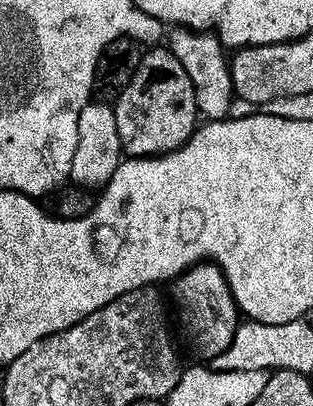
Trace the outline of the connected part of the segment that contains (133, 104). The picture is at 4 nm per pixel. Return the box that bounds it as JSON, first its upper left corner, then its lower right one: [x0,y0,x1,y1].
[113,50,200,158]

